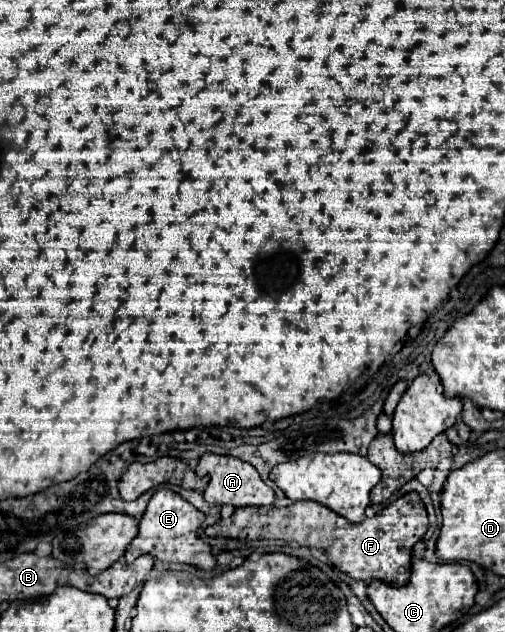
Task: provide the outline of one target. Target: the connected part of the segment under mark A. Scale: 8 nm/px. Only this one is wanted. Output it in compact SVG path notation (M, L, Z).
M206 452L198 466L196 474L208 474L210 482L204 490L204 500L210 504L232 504L232 506L270 506L274 502L274 490L258 476L256 468L252 464L246 464L244 460L238 460L234 456L220 456Z

